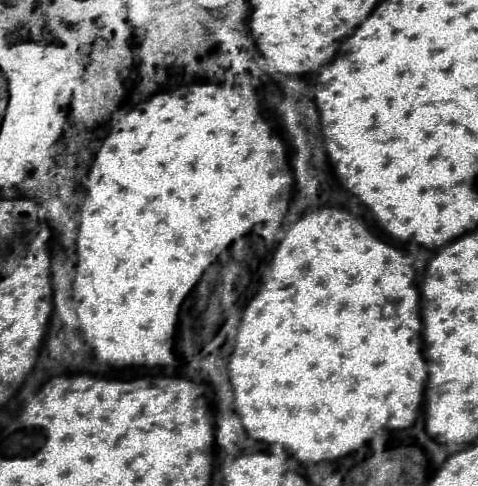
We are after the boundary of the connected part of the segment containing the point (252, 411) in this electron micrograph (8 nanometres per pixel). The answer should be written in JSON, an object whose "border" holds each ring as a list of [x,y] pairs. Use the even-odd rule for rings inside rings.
{"border":[[[319,209],[319,211],[313,211],[313,213],[309,213],[309,215],[305,215],[305,217],[303,217],[303,219],[299,219],[299,221],[297,221],[297,223],[295,223],[295,225],[293,225],[293,227],[291,227],[291,229],[289,229],[289,231],[287,231],[287,235],[285,235],[285,239],[283,239],[283,241],[281,241],[281,243],[279,243],[279,245],[277,245],[277,249],[275,249],[275,251],[273,251],[273,255],[271,255],[271,265],[269,265],[269,279],[267,279],[267,283],[265,283],[265,287],[263,287],[263,289],[261,289],[261,291],[259,291],[259,295],[257,295],[257,297],[253,297],[253,299],[251,299],[251,303],[249,303],[249,305],[247,305],[247,309],[245,309],[245,315],[243,315],[243,319],[241,319],[241,325],[239,325],[239,335],[237,335],[237,339],[235,339],[235,349],[233,349],[233,355],[231,355],[231,359],[229,359],[229,381],[231,381],[231,385],[233,385],[233,389],[235,389],[235,409],[237,409],[237,413],[239,413],[239,417],[241,417],[241,419],[243,419],[243,425],[245,425],[245,431],[247,431],[247,435],[249,435],[249,437],[253,437],[253,439],[255,439],[255,441],[263,441],[263,443],[281,443],[281,445],[285,445],[285,449],[287,449],[287,451],[289,451],[289,452],[279,452],[279,453],[280,453],[280,454],[289,454],[289,455],[290,455],[290,456],[291,456],[291,457],[293,457],[293,458],[294,458],[294,459],[296,459],[296,460],[297,460],[297,461],[299,461],[299,463],[301,463],[301,464],[304,464],[304,465],[313,465],[313,464],[319,464],[319,463],[323,463],[323,462],[327,462],[327,461],[331,461],[331,460],[335,460],[335,459],[339,459],[339,458],[340,458],[340,457],[345,457],[345,455],[349,455],[349,453],[353,453],[353,451],[357,451],[357,450],[358,450],[358,449],[359,449],[359,447],[361,447],[361,445],[365,445],[365,443],[369,443],[369,441],[371,441],[371,439],[373,439],[373,437],[375,437],[375,435],[377,435],[377,433],[379,433],[379,431],[383,431],[383,429],[387,429],[387,427],[389,427],[389,429],[402,429],[402,430],[407,430],[407,431],[406,431],[406,434],[407,434],[407,436],[408,436],[408,435],[410,435],[410,437],[411,437],[411,438],[412,438],[412,437],[413,437],[413,439],[414,439],[414,438],[415,438],[415,439],[416,439],[416,438],[417,438],[417,436],[418,436],[418,435],[419,435],[419,432],[420,432],[420,431],[419,431],[419,429],[418,429],[418,428],[416,428],[416,427],[415,427],[415,428],[409,428],[409,427],[411,427],[411,425],[413,425],[413,423],[415,423],[415,419],[417,419],[417,409],[419,409],[419,403],[421,403],[421,401],[423,401],[423,387],[425,387],[425,375],[427,375],[427,369],[425,369],[425,361],[423,361],[423,357],[421,357],[421,345],[419,345],[419,329],[421,329],[421,317],[419,317],[419,289],[417,289],[417,283],[415,283],[415,269],[413,269],[413,257],[411,257],[411,255],[410,255],[410,254],[409,254],[409,253],[406,253],[406,252],[405,252],[405,251],[402,251],[402,250],[399,250],[399,249],[397,249],[397,247],[393,247],[393,245],[387,245],[387,243],[383,243],[383,241],[379,241],[379,239],[377,239],[377,237],[373,237],[373,235],[371,235],[371,233],[369,233],[369,229],[367,229],[367,227],[365,227],[365,225],[363,225],[363,223],[361,223],[361,221],[357,221],[357,219],[353,219],[353,215],[351,215],[351,213],[349,213],[349,211],[341,211],[341,209]]]}

